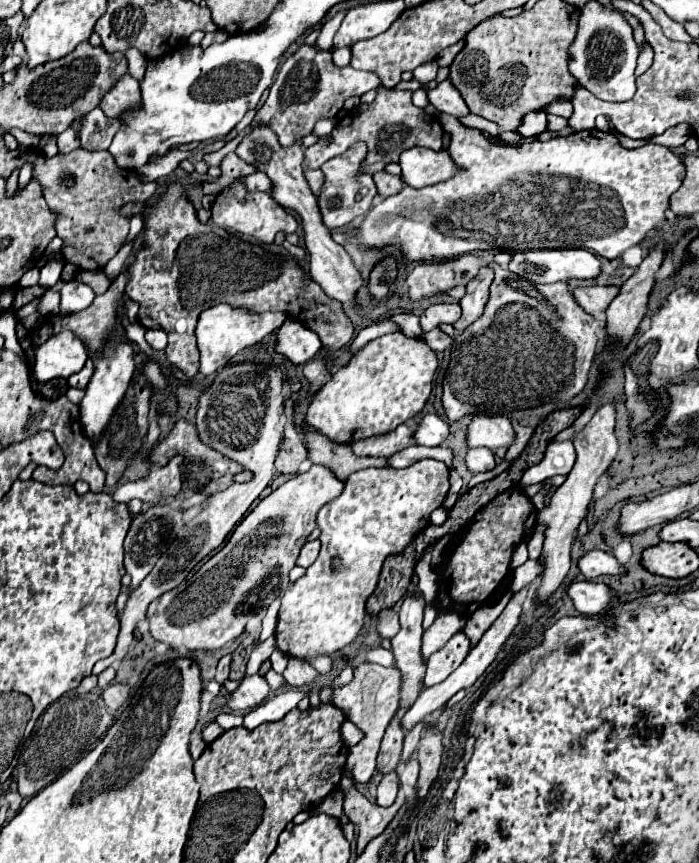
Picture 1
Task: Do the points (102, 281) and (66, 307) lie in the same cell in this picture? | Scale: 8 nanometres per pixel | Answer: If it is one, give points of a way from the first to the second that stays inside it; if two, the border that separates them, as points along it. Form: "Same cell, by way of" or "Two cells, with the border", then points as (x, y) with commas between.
Two cells, with the border (77, 278), (84, 282), (84, 284), (91, 286), (96, 296)

